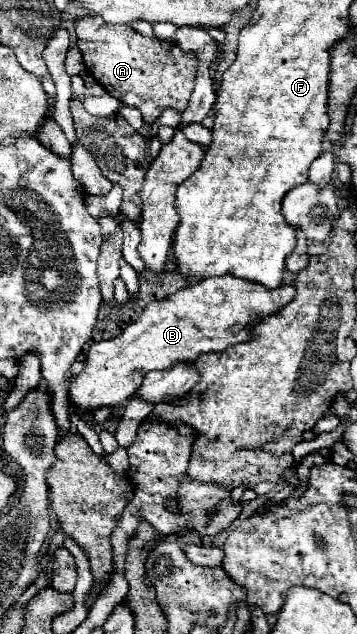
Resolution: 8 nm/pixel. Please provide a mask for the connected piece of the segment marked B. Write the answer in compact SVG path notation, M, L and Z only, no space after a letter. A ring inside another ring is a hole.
M212 276L164 300L150 302L142 310L142 318L132 322L120 336L92 344L86 368L70 378L70 404L80 412L118 406L132 398L148 372L170 370L178 362L194 362L204 352L222 352L236 342L248 340L248 332L256 322L280 312L294 296L296 288L292 284L268 290L236 276Z

